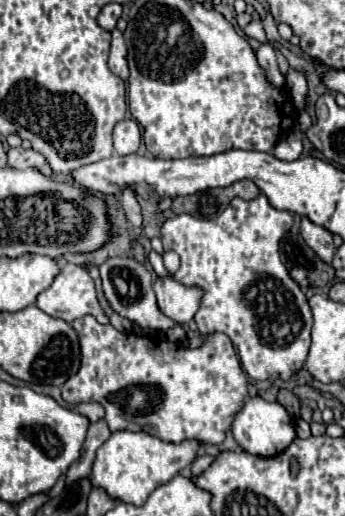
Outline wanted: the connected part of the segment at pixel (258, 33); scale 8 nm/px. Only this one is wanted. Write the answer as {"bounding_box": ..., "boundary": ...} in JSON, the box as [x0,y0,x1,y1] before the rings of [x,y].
{"bounding_box":[244,21,264,43],"boundary":[[[250,21],[250,23],[244,27],[244,33],[246,33],[248,37],[258,39],[260,43],[264,41],[264,27],[262,27],[262,23],[260,23],[260,21]]]}

